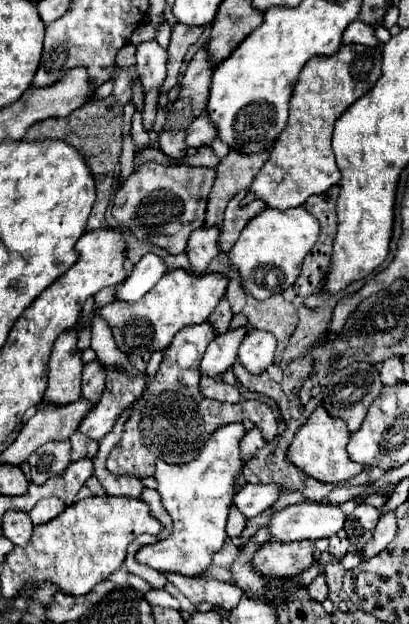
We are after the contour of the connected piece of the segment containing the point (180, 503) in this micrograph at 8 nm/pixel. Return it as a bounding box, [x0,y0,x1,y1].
[136,424,246,576]

